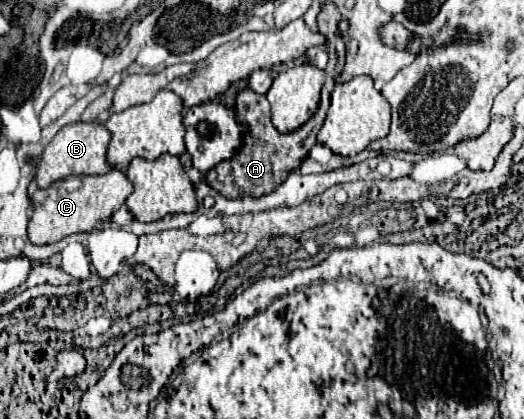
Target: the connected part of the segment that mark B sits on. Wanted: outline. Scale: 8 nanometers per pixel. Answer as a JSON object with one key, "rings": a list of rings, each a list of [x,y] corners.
{"rings":[[[71,123],[59,129],[59,133],[53,137],[53,141],[45,147],[39,167],[37,167],[37,187],[45,189],[55,181],[61,181],[69,175],[103,175],[109,173],[113,167],[107,161],[107,147],[111,141],[111,133],[101,123]]]}

